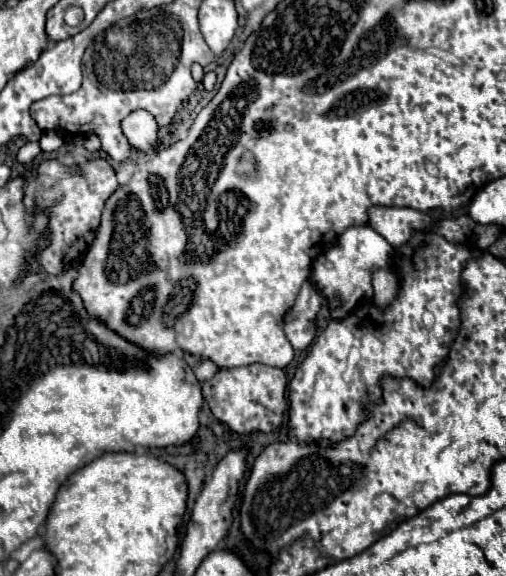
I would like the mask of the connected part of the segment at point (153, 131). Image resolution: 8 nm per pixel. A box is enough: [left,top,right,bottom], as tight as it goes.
[122,110,158,150]

